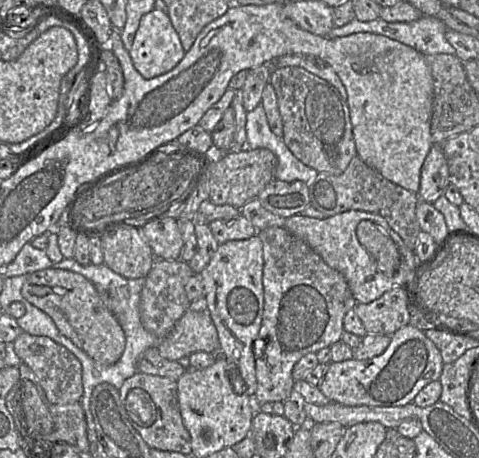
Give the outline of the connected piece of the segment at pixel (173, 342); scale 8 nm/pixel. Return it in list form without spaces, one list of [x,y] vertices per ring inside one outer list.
[[[187,310],[176,322],[172,330],[161,340],[157,349],[168,360],[178,361],[195,351],[216,354],[220,343],[216,327],[208,310]]]

